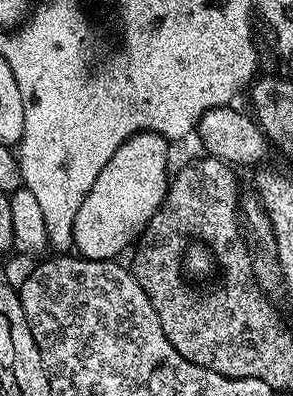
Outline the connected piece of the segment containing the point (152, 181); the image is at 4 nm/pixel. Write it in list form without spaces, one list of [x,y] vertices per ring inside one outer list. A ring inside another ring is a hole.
[[[135,133],[128,137],[111,155],[111,159],[99,171],[87,199],[83,199],[83,207],[79,207],[79,215],[75,215],[73,228],[73,243],[76,252],[89,261],[112,261],[120,258],[120,253],[140,238],[146,231],[150,213],[159,209],[169,195],[171,188],[171,169],[169,173],[169,148],[170,142],[159,133]]]

